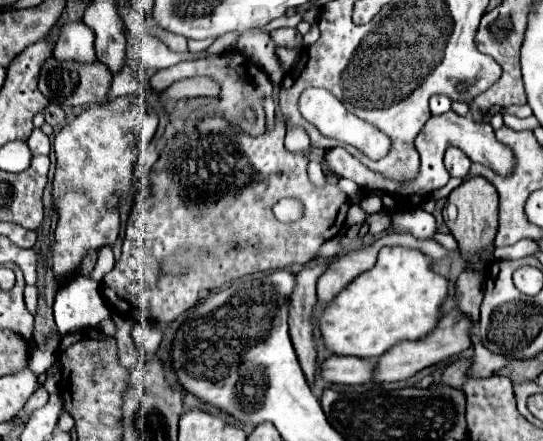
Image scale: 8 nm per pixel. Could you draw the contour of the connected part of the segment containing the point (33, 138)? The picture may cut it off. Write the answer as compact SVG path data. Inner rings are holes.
M34 129L27 142L33 155L48 155L51 151L51 141L40 129Z

